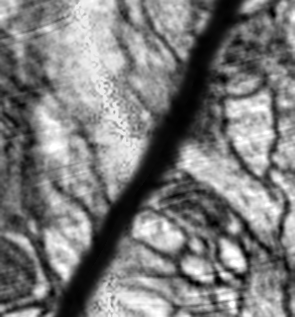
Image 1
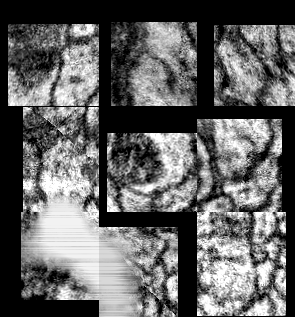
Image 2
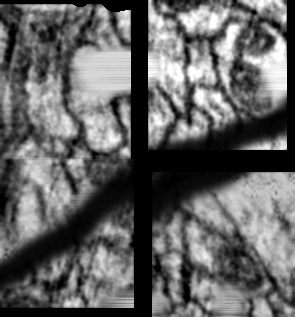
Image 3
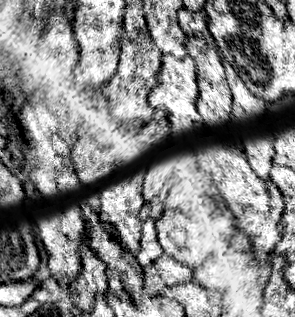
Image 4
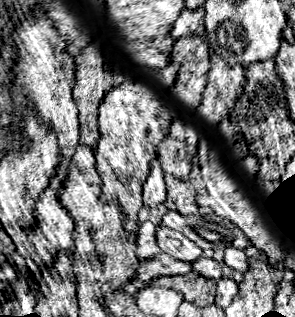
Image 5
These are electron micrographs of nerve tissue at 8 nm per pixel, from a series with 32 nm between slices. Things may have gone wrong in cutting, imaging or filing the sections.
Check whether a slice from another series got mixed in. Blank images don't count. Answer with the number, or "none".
none

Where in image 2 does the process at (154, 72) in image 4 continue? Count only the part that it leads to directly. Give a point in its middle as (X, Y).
(244, 69)

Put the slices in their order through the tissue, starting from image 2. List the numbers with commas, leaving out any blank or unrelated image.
2, 3, 1, 5, 4

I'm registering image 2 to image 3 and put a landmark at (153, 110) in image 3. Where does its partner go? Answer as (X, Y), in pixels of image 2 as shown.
(249, 72)

